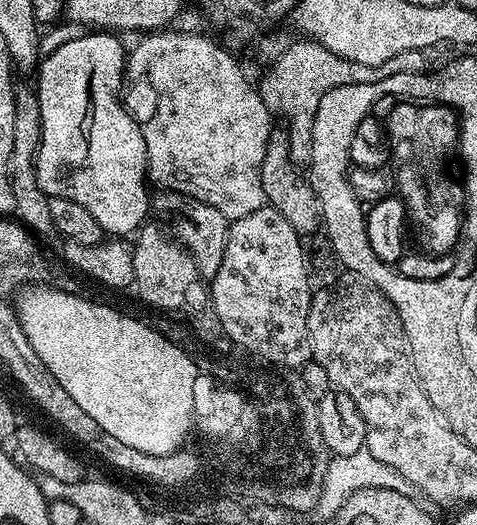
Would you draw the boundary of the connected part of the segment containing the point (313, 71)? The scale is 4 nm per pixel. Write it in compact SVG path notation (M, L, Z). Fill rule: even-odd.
M297 38L292 41L290 48L284 51L277 62L264 69L265 77L262 78L261 84L259 80L261 100L274 117L285 116L284 123L287 125L289 134L291 158L297 165L305 166L308 165L313 149L311 130L315 122L315 110L319 110L319 98L327 94L327 90L335 90L335 86L375 82L391 74L424 72L427 68L425 56L424 51L404 52L395 54L395 58L387 58L387 62L379 66L363 66L354 60L339 58L339 54L333 54L331 50L327 50L327 46L315 40Z

